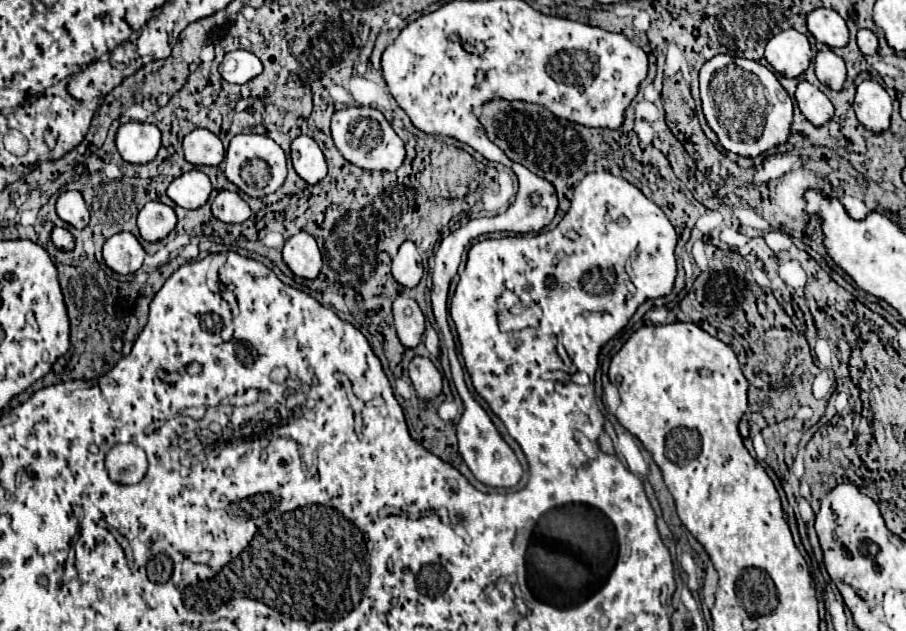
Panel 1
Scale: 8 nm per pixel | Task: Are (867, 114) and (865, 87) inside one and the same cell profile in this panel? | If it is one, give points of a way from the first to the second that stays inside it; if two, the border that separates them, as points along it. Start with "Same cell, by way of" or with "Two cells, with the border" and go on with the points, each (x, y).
Same cell, by way of (868, 101)

